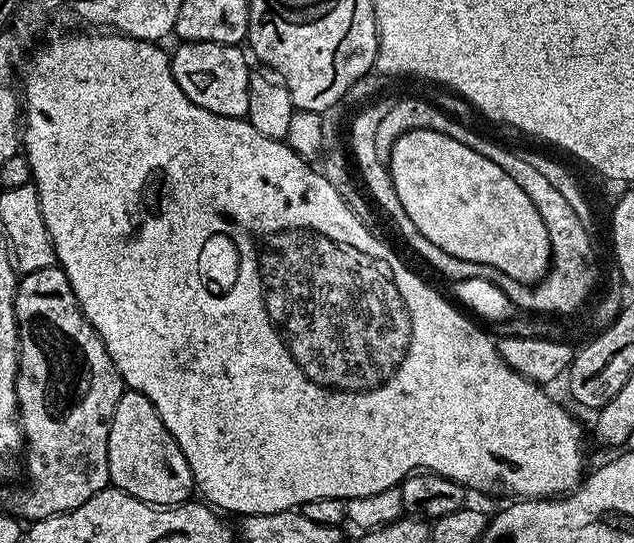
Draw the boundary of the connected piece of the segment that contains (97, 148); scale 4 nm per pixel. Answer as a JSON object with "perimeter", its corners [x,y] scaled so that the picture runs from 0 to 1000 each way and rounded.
{"perimeter":[[[132,59],[139,63],[101,63],[96,70],[82,70],[71,85],[63,85],[28,129],[28,158],[35,168],[35,282],[44,291],[50,313],[49,333],[60,354],[60,368],[66,383],[66,405],[73,405],[73,427],[79,427],[79,442],[85,449],[88,479],[96,497],[104,501],[104,516],[110,516],[110,530],[117,530],[117,545],[123,552],[126,571],[142,589],[142,597],[162,626],[167,648],[174,648],[174,663],[186,678],[197,713],[224,722],[249,751],[249,766],[256,766],[256,781],[274,803],[281,825],[287,825],[287,840],[293,840],[293,855],[300,855],[300,869],[309,886],[308,901],[323,910],[320,915],[342,941],[361,939],[371,950],[388,947],[418,947],[420,943],[445,943],[478,936],[489,921],[509,917],[574,917],[629,897],[631,890],[651,869],[680,869],[696,873],[724,888],[727,895],[744,902],[776,902],[782,895],[782,880],[808,913],[830,917],[868,917],[888,913],[909,901],[918,886],[921,866],[921,799],[909,779],[909,770],[883,740],[875,740],[863,726],[860,713],[850,703],[838,703],[830,692],[811,685],[795,667],[785,663],[782,630],[763,608],[749,600],[746,587],[737,576],[718,571],[715,558],[705,547],[699,549],[688,534],[680,534],[653,499],[604,446],[587,433],[588,425],[558,398],[558,390],[527,354],[527,339],[514,331],[503,311],[498,313],[478,287],[454,271],[453,260],[413,250],[407,236],[401,236],[382,217],[358,217],[344,214],[312,192],[306,192],[281,162],[271,138],[271,110],[267,94],[257,92],[257,83],[244,77],[226,77],[216,70],[200,70],[196,63],[181,59]]]}

